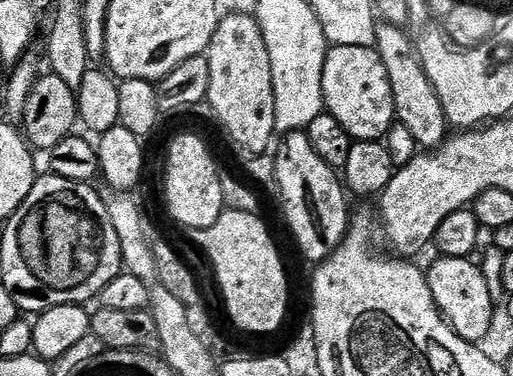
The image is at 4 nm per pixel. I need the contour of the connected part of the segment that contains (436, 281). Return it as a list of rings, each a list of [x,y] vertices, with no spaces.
[[[440,256],[432,265],[427,265],[426,275],[430,294],[445,322],[466,342],[479,345],[492,332],[494,305],[487,286],[489,277],[475,264],[475,259],[463,256],[450,258]]]

